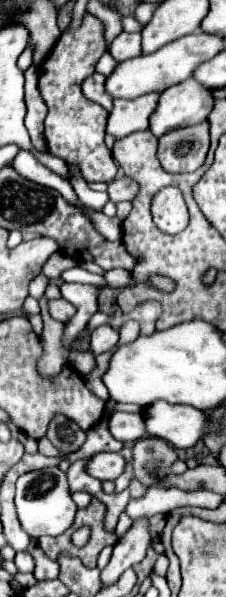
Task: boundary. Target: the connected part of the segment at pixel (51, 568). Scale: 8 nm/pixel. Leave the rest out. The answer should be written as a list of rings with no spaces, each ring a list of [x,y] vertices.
[[[31,537],[31,543],[27,547],[27,551],[31,553],[31,557],[35,559],[35,571],[33,571],[33,575],[35,575],[37,581],[55,579],[59,575],[59,565],[57,565],[57,561],[49,559],[47,555],[41,555],[41,547],[37,547],[37,543],[39,543],[39,539]]]

